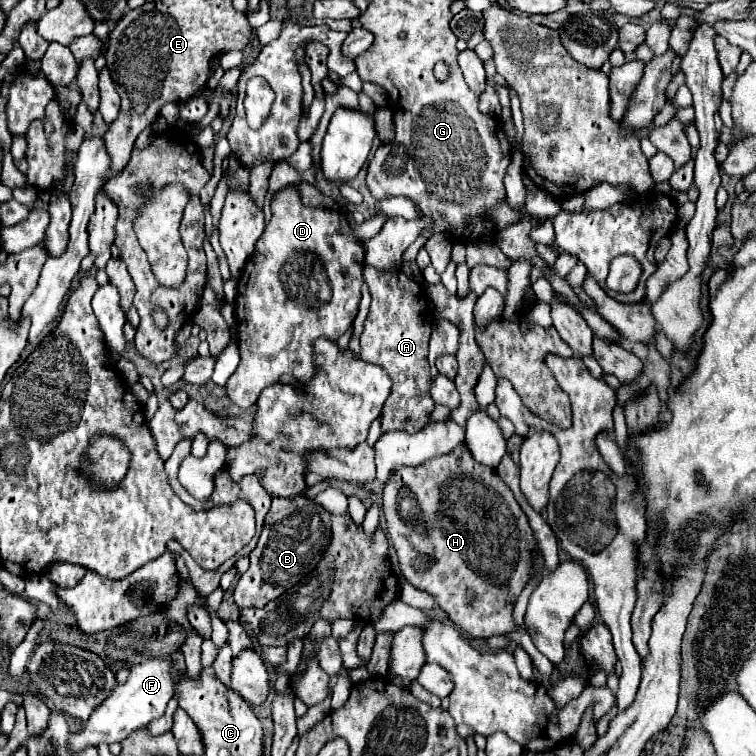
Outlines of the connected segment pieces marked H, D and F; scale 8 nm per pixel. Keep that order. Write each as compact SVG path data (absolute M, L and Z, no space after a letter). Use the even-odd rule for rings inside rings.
M458 445L452 453L432 459L416 469L404 467L392 471L384 485L382 509L402 575L416 589L430 593L458 627L476 639L488 639L516 629L512 609L530 579L530 553L536 547L536 539L524 511L514 499L514 493L494 469L476 463L470 449L466 445Z
M292 187L280 189L270 209L272 221L256 241L254 255L248 259L244 277L238 283L238 297L234 303L242 361L230 375L226 387L228 397L240 409L248 409L250 405L254 405L260 391L272 383L278 383L284 373L294 375L300 383L308 383L318 369L314 341L320 337L336 341L340 335L344 335L352 327L352 321L358 313L358 303L362 299L362 271L366 265L366 251L362 241L352 235L350 223L344 213L306 207Z
M170 655L168 657L156 657L152 661L144 661L140 665L134 665L130 669L130 675L124 685L118 685L112 689L112 693L92 711L90 719L82 725L80 731L72 731L68 737L68 751L80 753L86 747L98 747L100 743L114 743L124 741L128 733L146 727L152 719L158 719L164 715L168 701L174 697L172 689L172 673L170 673Z

